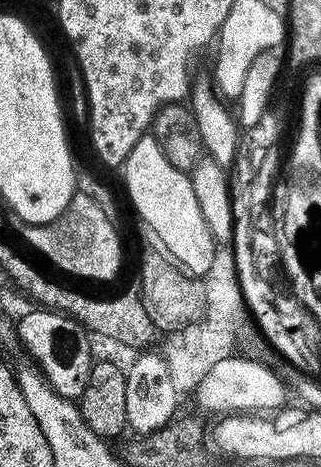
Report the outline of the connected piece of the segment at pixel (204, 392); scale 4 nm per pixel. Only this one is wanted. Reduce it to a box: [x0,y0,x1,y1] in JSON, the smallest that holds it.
[194,354,290,414]

